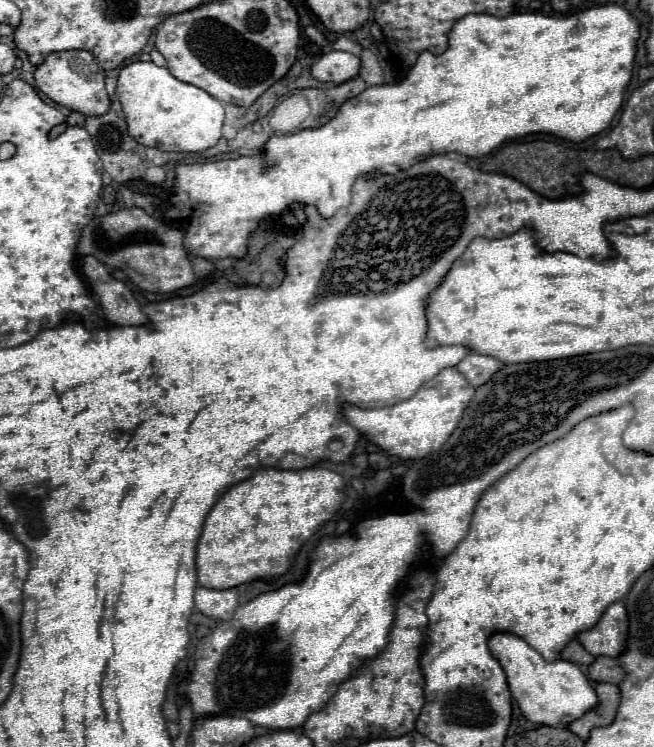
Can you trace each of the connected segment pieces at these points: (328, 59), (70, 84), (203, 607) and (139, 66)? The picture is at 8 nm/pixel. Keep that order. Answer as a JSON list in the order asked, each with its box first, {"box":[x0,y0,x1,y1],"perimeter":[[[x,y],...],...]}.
[{"box":[312,51,360,83],"perimeter":[[[331,51],[323,53],[312,65],[312,77],[322,83],[344,83],[360,73],[360,57],[344,51]]]},{"box":[34,51,110,115],"perimeter":[[[88,51],[50,53],[44,63],[36,67],[34,79],[46,97],[68,107],[70,111],[78,111],[82,115],[100,115],[110,109],[110,97],[104,89],[104,69],[100,69]]]},{"box":[194,587,238,621],"perimeter":[[[198,587],[194,595],[196,609],[204,613],[206,617],[218,619],[218,621],[230,621],[232,613],[238,607],[238,591],[236,589],[208,589],[208,587]]]},{"box":[116,61,224,153],"perimeter":[[[152,61],[124,65],[117,78],[116,93],[130,137],[146,147],[194,153],[214,147],[222,137],[224,105],[206,91],[174,79],[166,67],[156,67]]]}]

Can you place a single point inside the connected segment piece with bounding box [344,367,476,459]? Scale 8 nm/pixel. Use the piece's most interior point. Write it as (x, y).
(411, 429)

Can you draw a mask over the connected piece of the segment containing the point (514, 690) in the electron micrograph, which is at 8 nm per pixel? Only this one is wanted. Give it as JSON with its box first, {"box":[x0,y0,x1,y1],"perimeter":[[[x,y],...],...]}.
{"box":[488,631,598,727],"perimeter":[[[496,631],[488,637],[488,649],[500,661],[508,679],[510,693],[516,699],[522,715],[532,723],[566,727],[574,719],[582,717],[588,709],[592,709],[598,701],[592,683],[586,679],[576,663],[564,659],[546,661],[522,637]]]}

